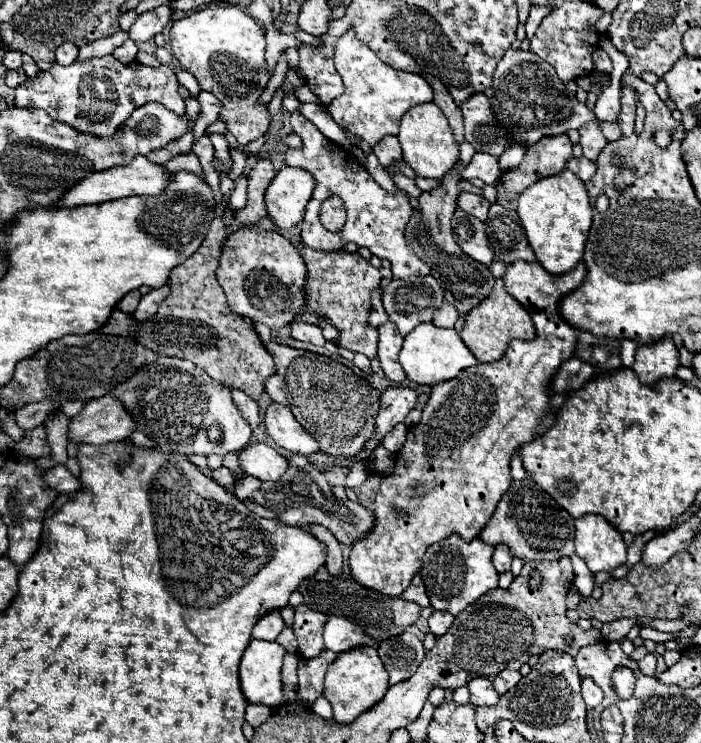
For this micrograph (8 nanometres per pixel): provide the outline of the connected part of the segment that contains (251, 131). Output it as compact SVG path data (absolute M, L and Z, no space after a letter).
M208 6L176 20L170 28L170 48L182 68L192 72L200 88L212 92L220 102L220 120L238 140L248 144L268 132L268 106L260 104L260 94L270 80L264 60L264 28L236 6Z

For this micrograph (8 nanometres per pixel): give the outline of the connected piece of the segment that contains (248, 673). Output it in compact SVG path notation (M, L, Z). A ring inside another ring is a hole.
M252 640L240 660L240 688L250 704L276 708L282 704L282 658L286 650L276 642Z

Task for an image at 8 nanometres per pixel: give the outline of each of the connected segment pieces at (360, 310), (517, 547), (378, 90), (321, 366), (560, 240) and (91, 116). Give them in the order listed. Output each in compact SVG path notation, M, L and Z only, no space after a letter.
M304 248L302 256L308 266L304 284L304 296L308 306L302 310L302 320L314 324L314 318L324 316L340 332L336 346L360 352L374 360L378 332L368 324L368 316L370 316L370 292L382 282L378 268L370 266L370 262L364 260L360 254L350 254L346 250L314 252Z
M512 480L502 496L492 520L482 528L480 538L486 544L506 544L514 558L520 560L558 560L574 554L572 518L532 480Z
M348 30L336 44L334 64L338 74L344 80L344 94L334 98L326 110L330 116L348 132L366 140L370 146L378 144L384 136L396 136L400 118L412 106L432 100L430 84L412 72L394 70L392 66L384 64L366 44L362 44L352 30Z
M268 342L266 350L270 352L270 356L276 362L276 374L270 376L266 380L264 390L270 394L270 400L274 404L282 404L288 406L292 410L292 414L296 416L296 420L318 440L320 450L342 460L342 458L352 458L354 454L358 454L366 440L374 434L376 430L376 414L378 414L378 406L380 406L380 392L374 390L364 378L354 376L354 372L338 362L322 362L316 354L312 352L304 352L304 350L296 350L290 346L282 346L276 342Z
M564 170L562 174L538 180L530 188L526 188L526 192L522 192L518 200L518 216L526 230L530 248L534 250L536 260L546 272L560 276L576 268L576 264L582 260L584 244L592 224L588 192L578 176Z
M104 56L70 66L52 64L48 72L38 72L36 78L28 78L16 88L16 106L42 108L50 118L98 138L112 136L146 102L160 102L178 116L186 114L186 104L178 94L178 80L172 68L148 68L140 62L122 64L114 56Z

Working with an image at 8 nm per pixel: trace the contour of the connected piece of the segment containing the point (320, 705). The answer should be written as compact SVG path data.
M322 696L312 704L312 710L314 710L318 716L324 716L326 720L332 718L332 706L330 706L330 702L328 702L326 698L322 698Z

